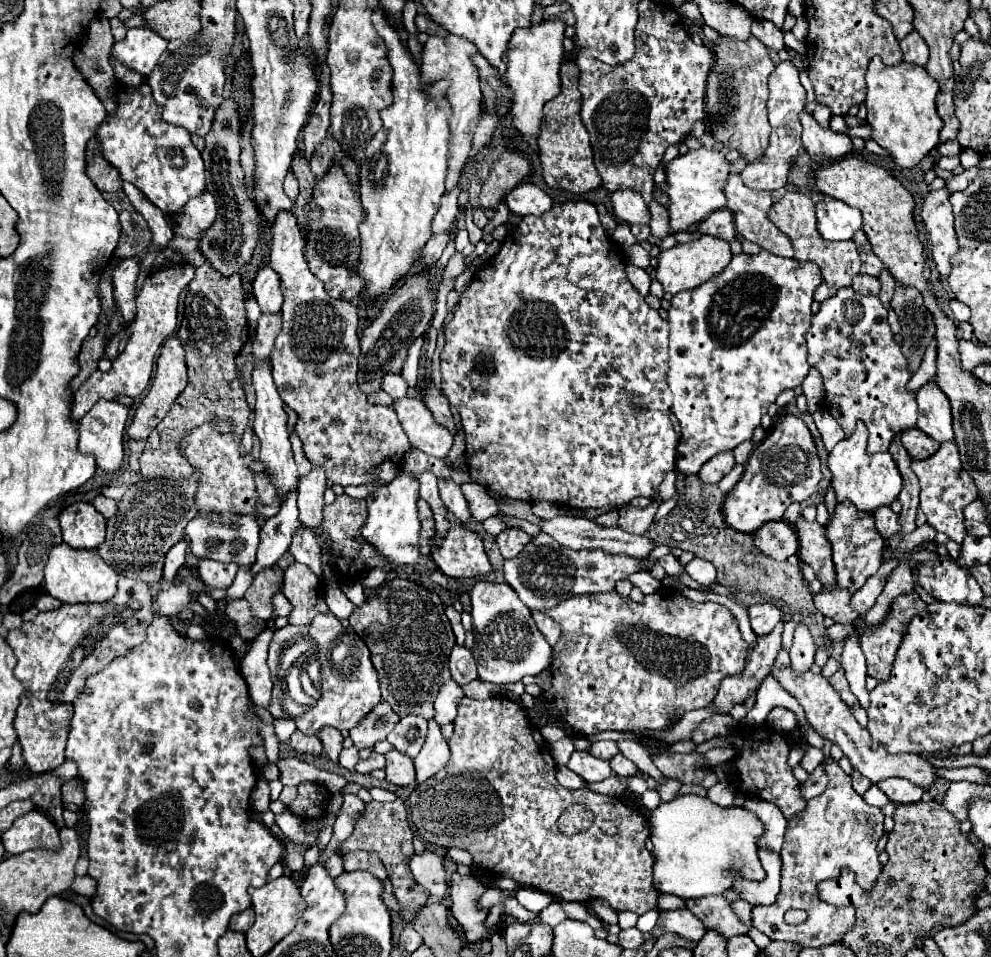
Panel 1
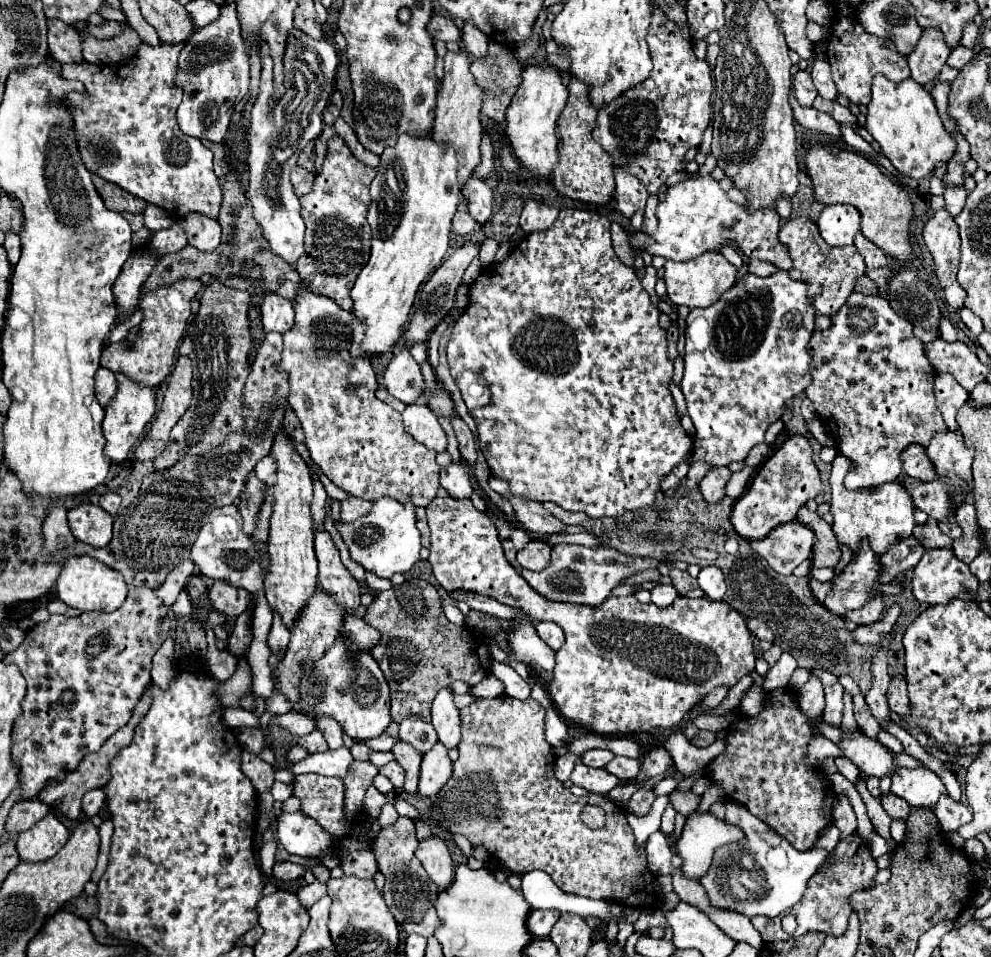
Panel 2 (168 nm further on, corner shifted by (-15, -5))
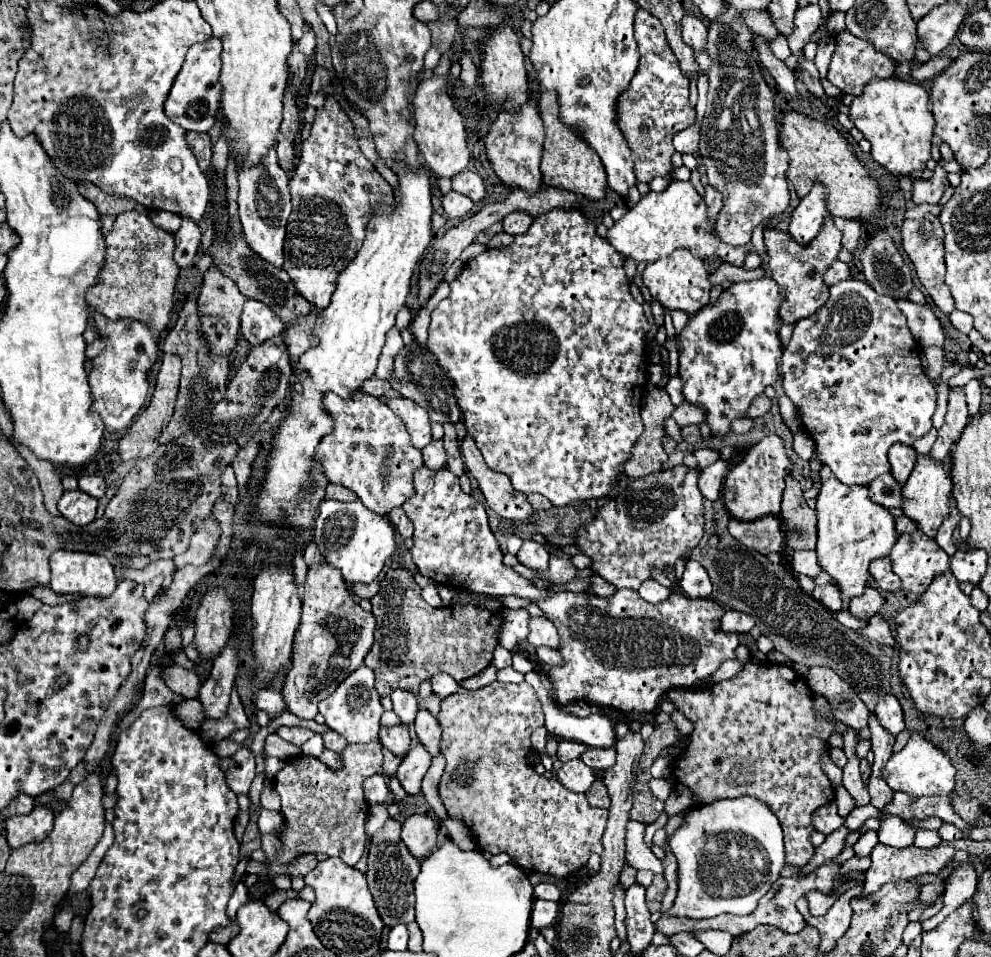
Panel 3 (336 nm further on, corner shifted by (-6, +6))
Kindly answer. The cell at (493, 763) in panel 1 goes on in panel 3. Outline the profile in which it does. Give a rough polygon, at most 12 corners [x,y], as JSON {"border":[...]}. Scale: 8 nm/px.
{"border":[[496,680],[440,702],[440,798],[484,852],[578,872],[608,810],[530,764],[542,706]]}

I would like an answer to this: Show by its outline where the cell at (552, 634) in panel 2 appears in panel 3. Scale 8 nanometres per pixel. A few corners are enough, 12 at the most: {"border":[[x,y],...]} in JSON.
{"border":[[530,618],[528,642],[558,648],[558,632],[548,618]]}

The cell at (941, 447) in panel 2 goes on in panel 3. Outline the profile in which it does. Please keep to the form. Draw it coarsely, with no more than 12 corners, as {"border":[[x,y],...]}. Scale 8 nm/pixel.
{"border":[[920,456],[904,516],[936,538],[950,514],[950,466]]}

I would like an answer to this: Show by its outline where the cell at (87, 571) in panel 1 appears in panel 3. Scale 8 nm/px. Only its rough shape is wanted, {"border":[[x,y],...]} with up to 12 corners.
{"border":[[58,550],[50,588],[108,596],[118,580],[98,554]]}

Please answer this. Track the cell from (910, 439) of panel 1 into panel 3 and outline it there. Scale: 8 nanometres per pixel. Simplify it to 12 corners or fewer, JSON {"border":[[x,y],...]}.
{"border":[[906,444],[888,452],[890,474],[906,484],[918,454]]}

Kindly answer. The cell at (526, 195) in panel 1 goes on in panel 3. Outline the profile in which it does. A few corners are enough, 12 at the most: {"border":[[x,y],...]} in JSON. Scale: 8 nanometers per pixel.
{"border":[[512,212],[502,220],[504,232],[518,236],[528,232],[532,216]]}

